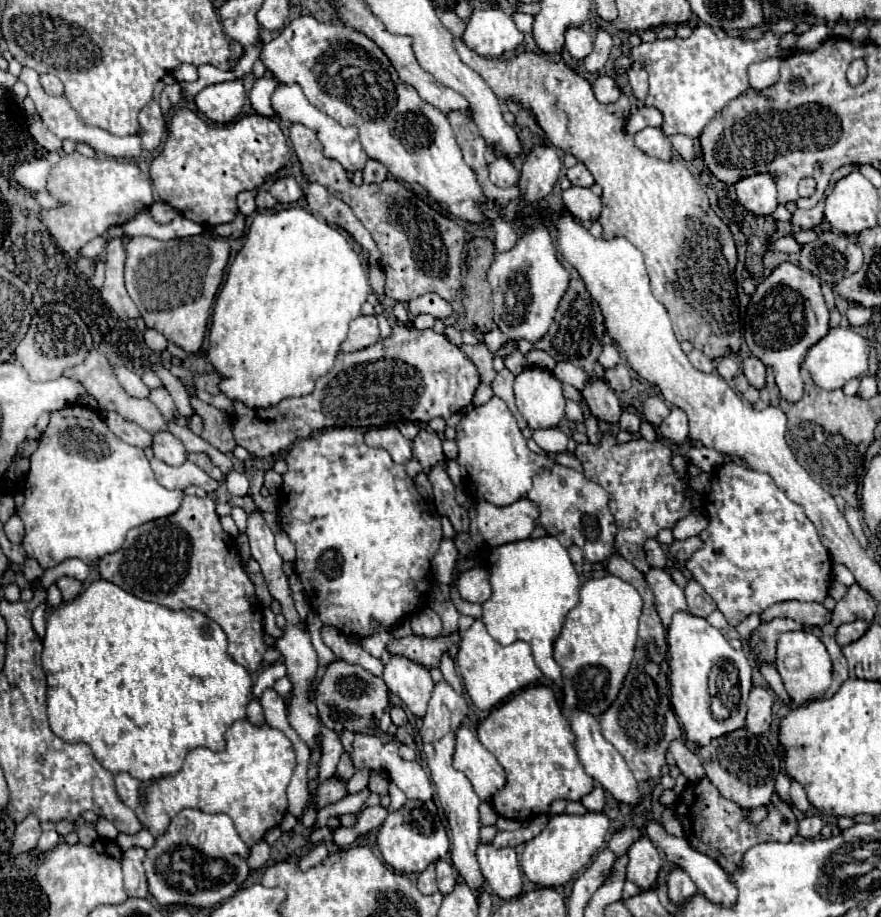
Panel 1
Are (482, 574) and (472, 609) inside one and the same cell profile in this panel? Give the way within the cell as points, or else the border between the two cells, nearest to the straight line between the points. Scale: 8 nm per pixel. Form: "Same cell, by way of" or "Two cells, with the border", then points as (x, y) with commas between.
Two cells, with the border (455, 581), (457, 586), (457, 592), (459, 593), (459, 596), (462, 599), (464, 599), (464, 601), (468, 601), (468, 603), (481, 604)

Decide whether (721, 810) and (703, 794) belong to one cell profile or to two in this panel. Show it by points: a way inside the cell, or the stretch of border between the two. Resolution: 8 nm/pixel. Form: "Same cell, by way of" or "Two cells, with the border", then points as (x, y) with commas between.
Same cell, by way of (713, 802)

